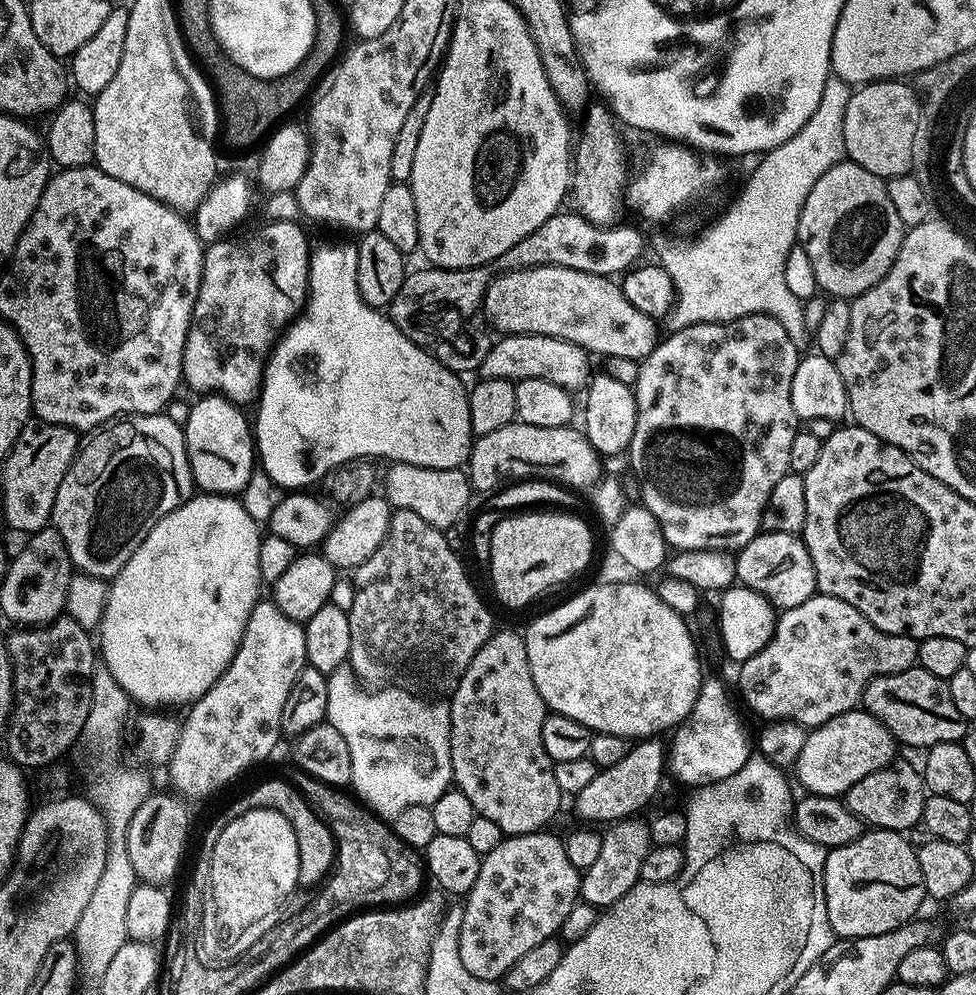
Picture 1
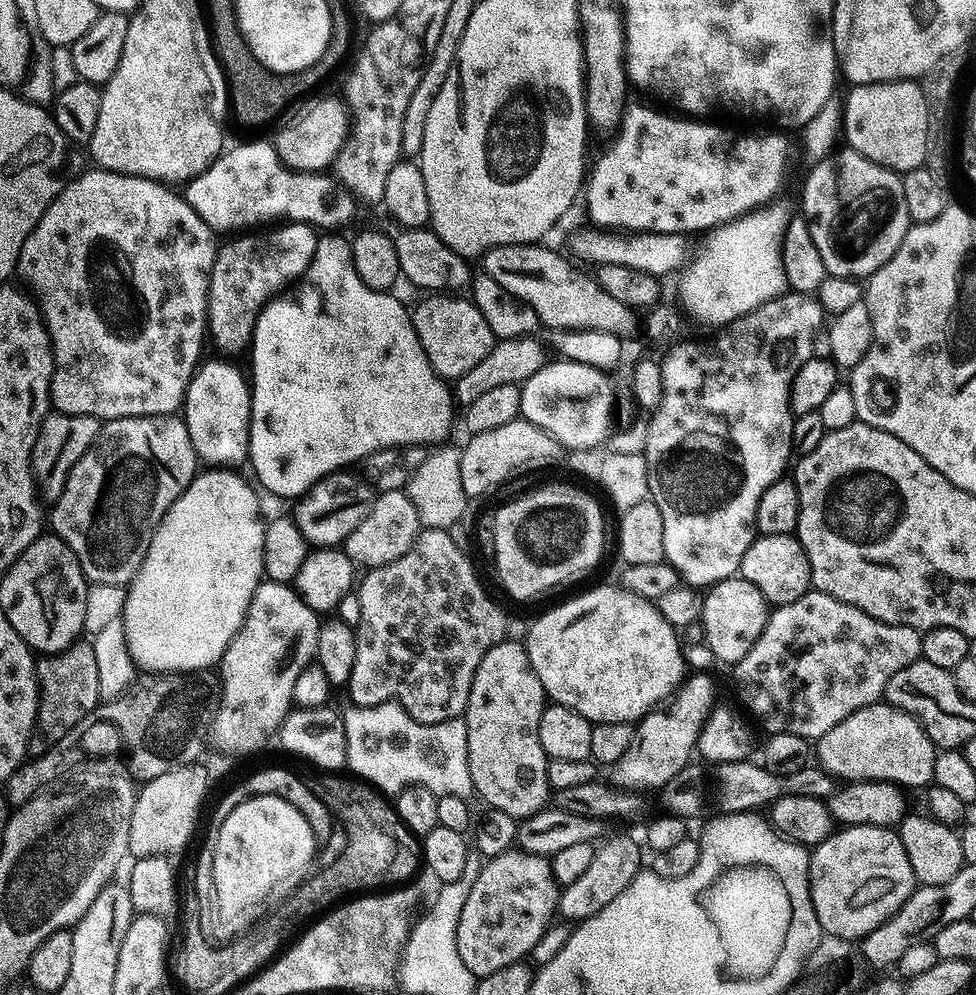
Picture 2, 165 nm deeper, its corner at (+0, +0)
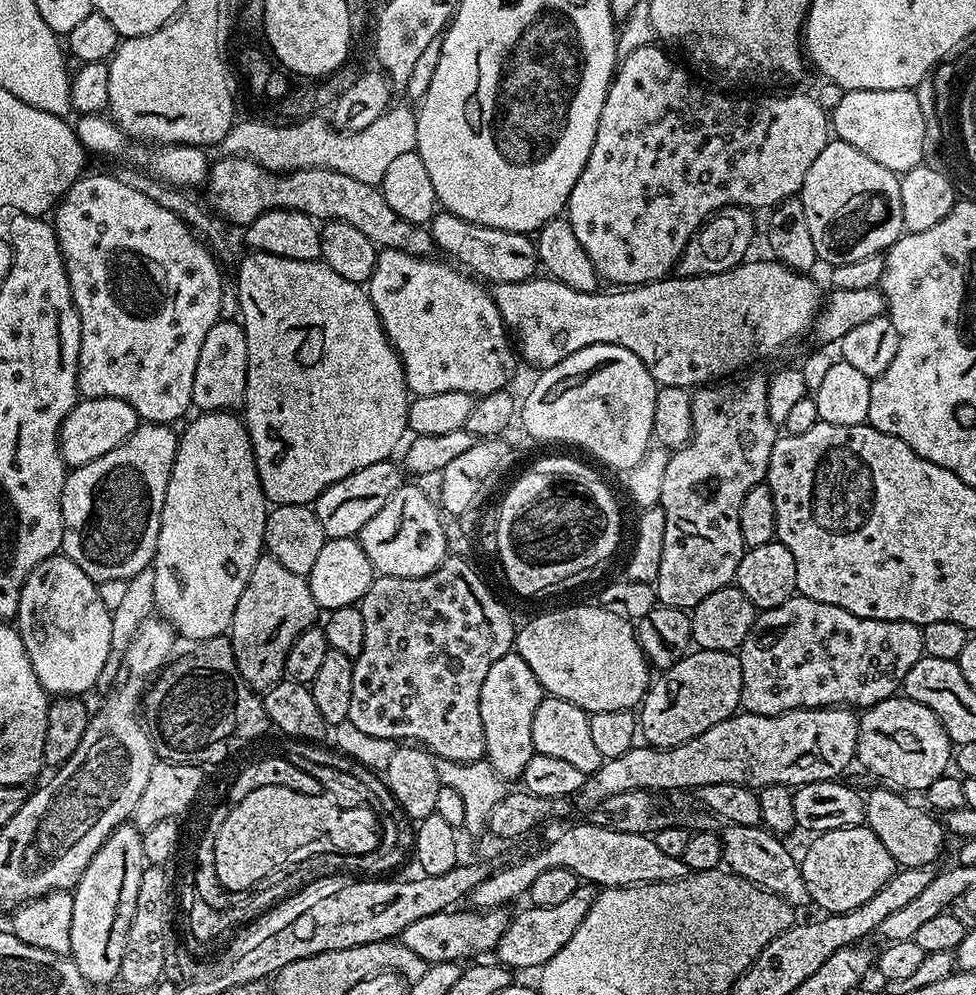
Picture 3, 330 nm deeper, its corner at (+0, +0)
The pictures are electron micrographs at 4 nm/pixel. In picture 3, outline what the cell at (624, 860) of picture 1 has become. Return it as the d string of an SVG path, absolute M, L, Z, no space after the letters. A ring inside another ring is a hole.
M581 886L570 894L570 898L564 899L554 906L528 906L525 912L515 913L511 921L508 935L500 941L494 953L495 959L505 968L518 970L518 968L539 969L547 960L554 958L570 938L574 938L574 930L582 926L582 918L590 910L593 900L598 895L597 889L592 886Z

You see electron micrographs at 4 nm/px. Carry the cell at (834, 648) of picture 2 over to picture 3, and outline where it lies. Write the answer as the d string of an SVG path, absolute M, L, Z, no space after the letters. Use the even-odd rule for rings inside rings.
M793 594L786 602L763 609L738 649L742 666L740 708L755 716L778 716L799 708L855 706L863 710L889 700L897 695L910 666L924 655L920 630L921 625L901 620L858 618L838 606Z

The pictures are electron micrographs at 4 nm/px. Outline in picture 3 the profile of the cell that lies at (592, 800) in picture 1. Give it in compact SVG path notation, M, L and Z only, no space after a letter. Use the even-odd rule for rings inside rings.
M702 648L689 651L677 664L668 668L665 676L651 681L647 694L638 708L638 732L643 743L650 748L677 748L682 742L690 742L698 738L710 726L718 726L718 722L729 720L737 715L742 694L742 666L736 652L723 652Z

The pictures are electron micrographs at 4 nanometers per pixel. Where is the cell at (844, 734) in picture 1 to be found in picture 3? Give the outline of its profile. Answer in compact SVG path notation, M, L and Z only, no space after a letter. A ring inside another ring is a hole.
M903 694L894 695L890 697L889 700L883 700L882 702L872 705L870 708L863 709L862 715L859 717L858 727L856 729L856 760L858 761L858 764L861 764L864 768L869 768L874 775L881 776L881 778L884 779L881 781L887 782L889 785L895 786L897 789L903 790L905 793L923 793L930 786L930 782L934 782L934 778L945 775L945 773L949 771L950 761L953 759L953 756L954 745L952 741L948 739L948 735L946 734L946 730L942 726L940 719L937 718L926 706L922 706L918 702L908 699L908 697Z

